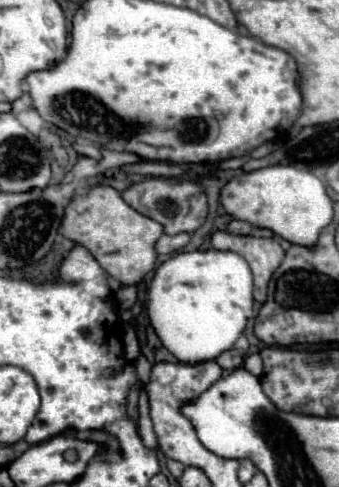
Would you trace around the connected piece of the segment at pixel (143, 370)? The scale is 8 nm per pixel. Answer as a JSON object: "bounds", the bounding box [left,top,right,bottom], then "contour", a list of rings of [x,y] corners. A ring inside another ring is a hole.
{"bounds":[136,354,152,384],"contour":[[[140,354],[140,356],[136,358],[136,372],[138,372],[138,376],[140,376],[142,384],[146,384],[146,382],[148,382],[150,370],[152,370],[152,364],[150,364],[150,362]]]}

